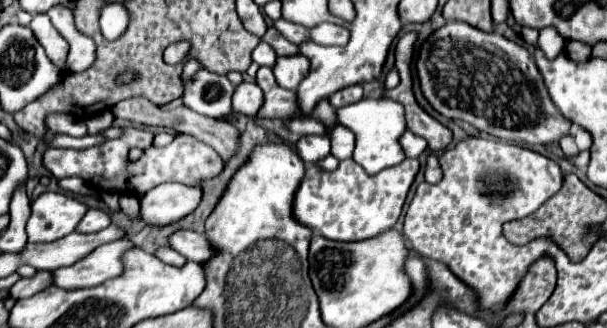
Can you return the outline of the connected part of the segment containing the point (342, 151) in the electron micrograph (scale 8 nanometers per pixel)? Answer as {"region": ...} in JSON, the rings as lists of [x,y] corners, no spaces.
{"region":[[[337,125],[337,127],[331,131],[329,139],[331,139],[331,145],[333,145],[331,155],[335,155],[339,161],[351,157],[351,153],[353,153],[353,143],[355,143],[355,137],[353,137],[351,131],[347,131],[345,127]]]}

